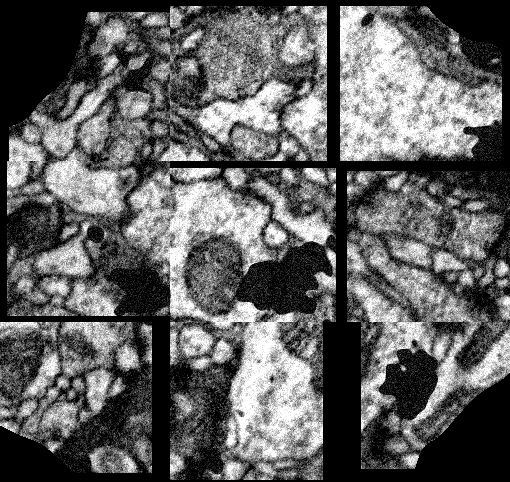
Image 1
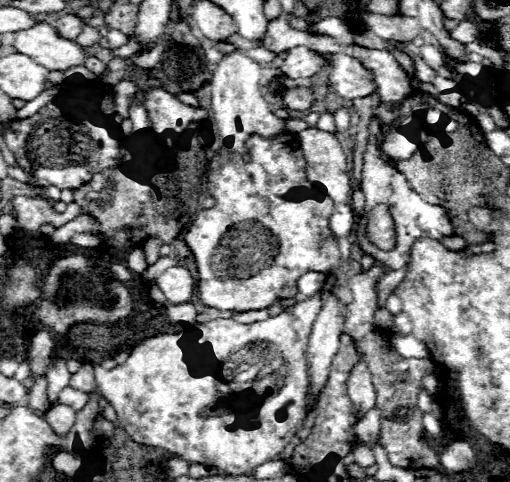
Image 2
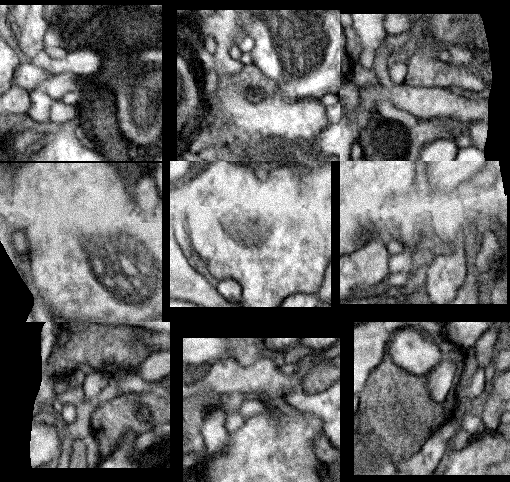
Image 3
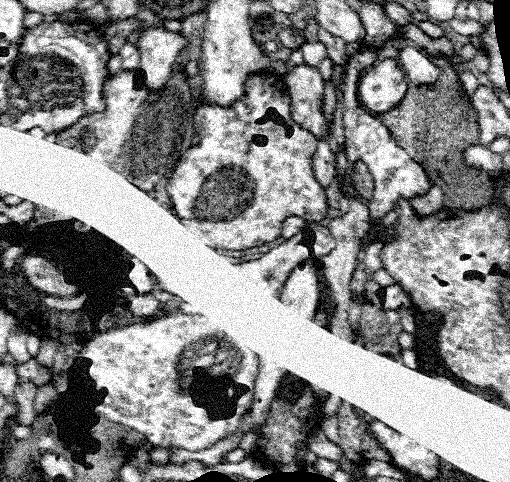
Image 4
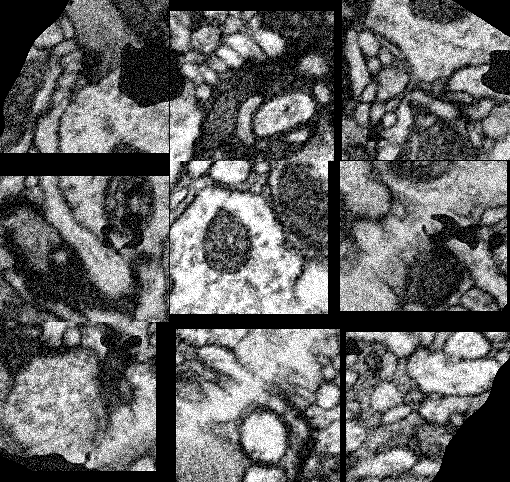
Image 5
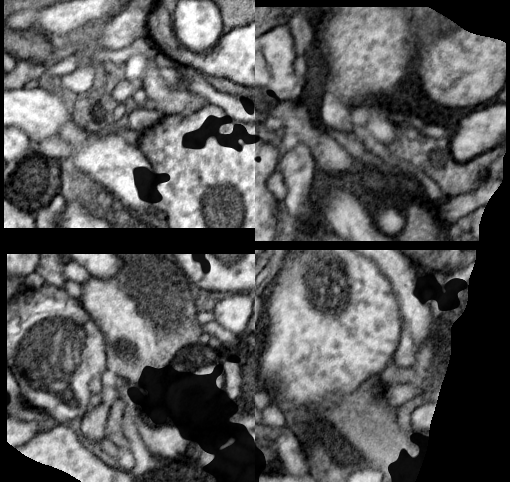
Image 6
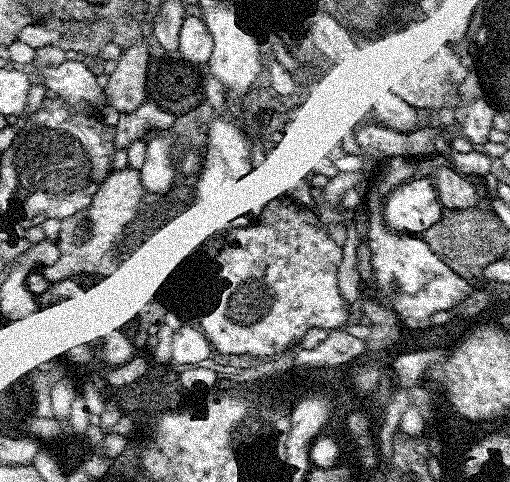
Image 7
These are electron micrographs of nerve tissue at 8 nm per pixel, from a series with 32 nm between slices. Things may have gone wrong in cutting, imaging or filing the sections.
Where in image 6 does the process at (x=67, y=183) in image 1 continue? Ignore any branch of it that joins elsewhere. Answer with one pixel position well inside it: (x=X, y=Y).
(x=116, y=164)

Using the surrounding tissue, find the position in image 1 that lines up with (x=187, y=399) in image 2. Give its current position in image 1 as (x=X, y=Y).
(x=301, y=389)

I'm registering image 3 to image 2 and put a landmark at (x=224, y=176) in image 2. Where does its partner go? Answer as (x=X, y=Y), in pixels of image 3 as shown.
(x=290, y=183)

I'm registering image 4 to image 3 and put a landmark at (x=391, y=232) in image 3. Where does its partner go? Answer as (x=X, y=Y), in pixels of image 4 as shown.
(x=284, y=55)

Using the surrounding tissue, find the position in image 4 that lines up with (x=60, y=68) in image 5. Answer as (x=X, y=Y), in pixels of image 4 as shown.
(x=154, y=473)

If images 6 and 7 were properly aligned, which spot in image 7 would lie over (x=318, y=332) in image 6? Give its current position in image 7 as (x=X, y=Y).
(x=209, y=450)

